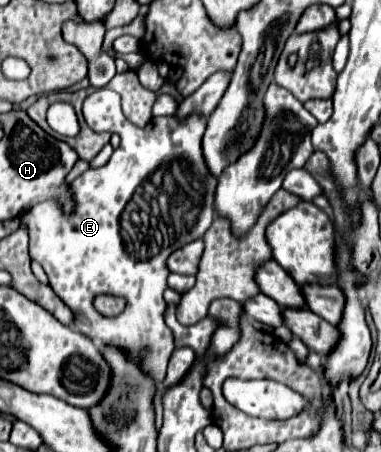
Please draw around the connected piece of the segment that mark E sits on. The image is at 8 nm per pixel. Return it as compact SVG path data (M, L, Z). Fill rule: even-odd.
M101 88L85 98L83 118L95 132L117 132L121 136L121 146L105 166L91 168L71 182L77 200L77 210L71 216L63 216L61 208L53 200L47 200L33 206L21 218L21 224L29 230L29 254L47 272L55 294L71 306L75 314L73 328L89 336L99 348L115 346L125 352L125 356L155 380L157 388L161 388L169 356L175 350L173 332L163 320L167 308L163 292L169 276L165 260L177 248L203 238L213 224L217 178L209 176L209 168L205 168L205 158L201 156L201 136L205 134L207 116L201 116L199 112L191 112L185 118L157 116L151 118L145 128L139 128L123 116L119 96L111 96L109 88ZM98 294L123 296L127 306L119 316L101 316L93 308L93 296Z

